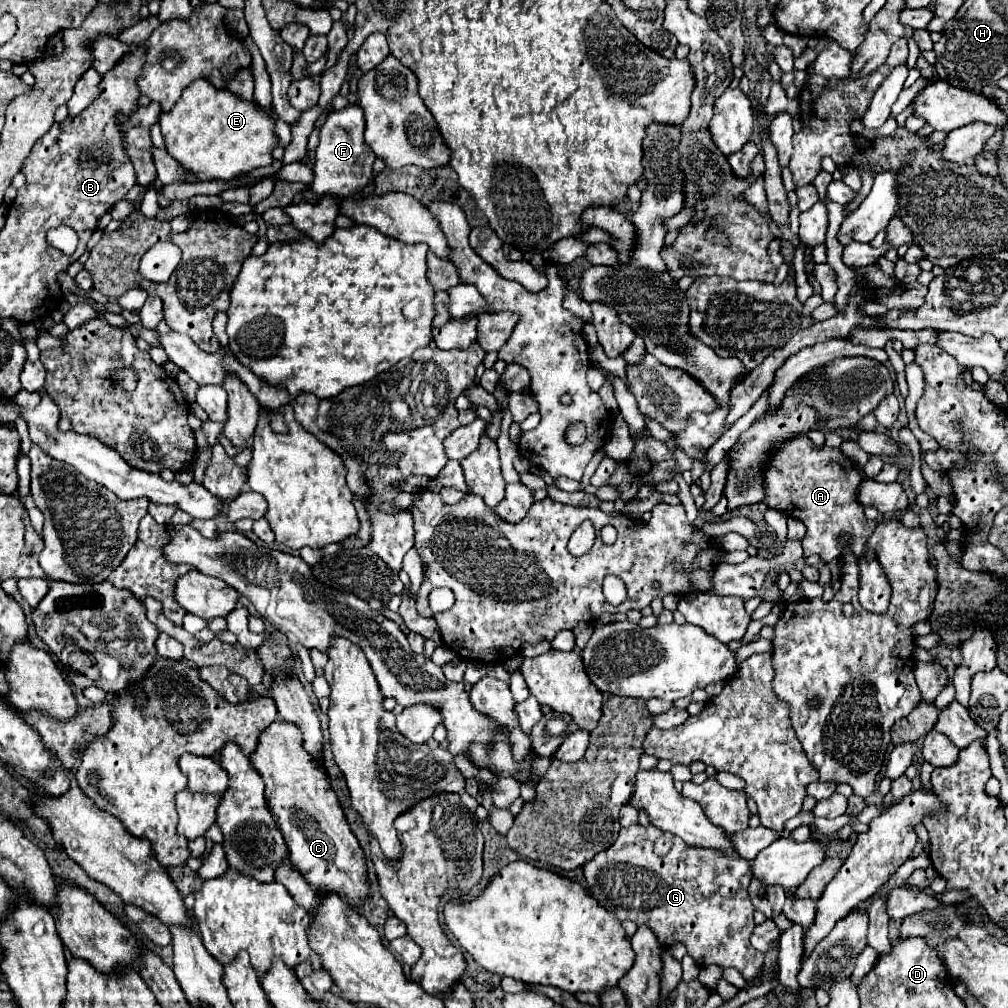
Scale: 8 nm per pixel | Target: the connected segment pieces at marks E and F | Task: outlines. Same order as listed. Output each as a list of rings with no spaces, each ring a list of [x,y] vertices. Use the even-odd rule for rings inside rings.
[[[196,79],[182,93],[170,113],[160,115],[160,129],[168,153],[200,181],[232,179],[256,167],[272,165],[272,149],[278,147],[274,113],[264,111],[258,101],[244,101],[228,89],[216,89],[208,79]]]
[[[348,105],[346,109],[332,111],[326,123],[320,129],[320,143],[316,147],[316,163],[314,163],[314,193],[330,193],[338,197],[348,197],[352,193],[368,187],[372,175],[376,155],[364,139],[364,111],[358,105]]]

